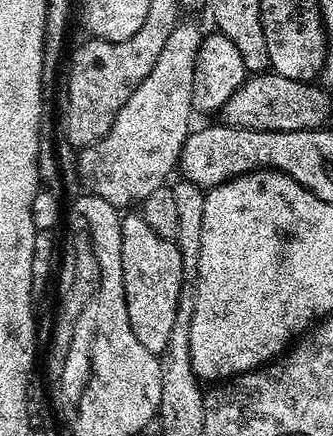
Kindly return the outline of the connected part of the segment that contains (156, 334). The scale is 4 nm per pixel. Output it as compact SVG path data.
M140 213L123 214L120 261L124 261L124 301L128 305L128 325L132 325L132 333L136 333L136 338L140 345L144 345L144 349L161 356L163 349L168 345L168 337L172 337L172 325L176 325L178 302L184 286L182 258L177 242L160 237L160 233L154 232Z

